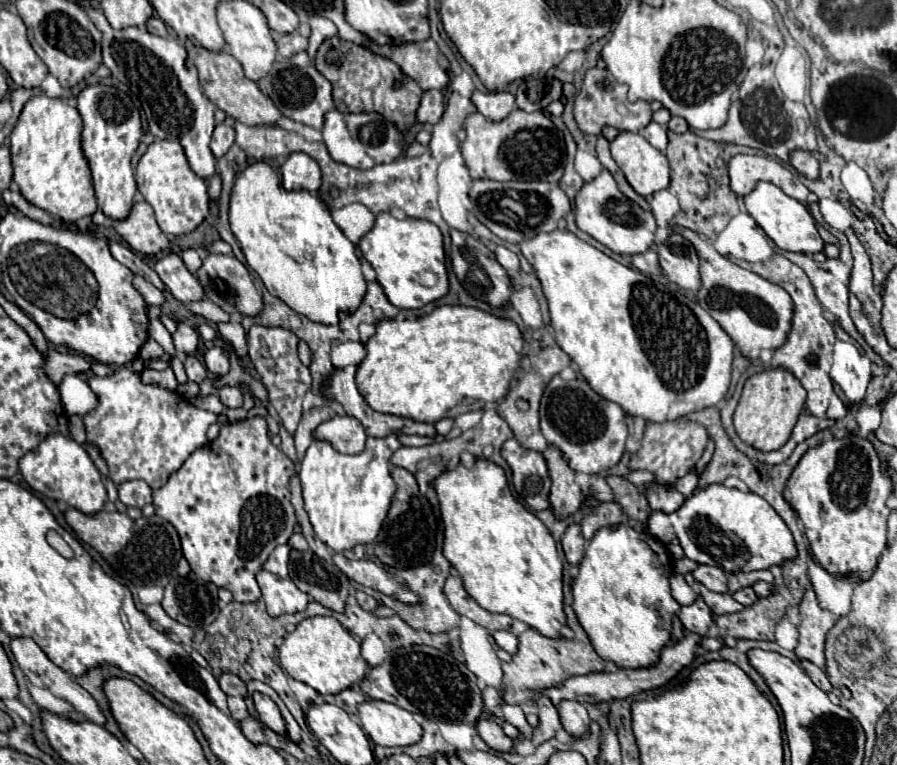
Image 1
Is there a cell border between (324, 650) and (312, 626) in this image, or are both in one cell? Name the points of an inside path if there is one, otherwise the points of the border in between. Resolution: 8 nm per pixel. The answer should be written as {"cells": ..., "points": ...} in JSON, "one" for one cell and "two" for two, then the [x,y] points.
{"cells":"one","points":[[312,639]]}

